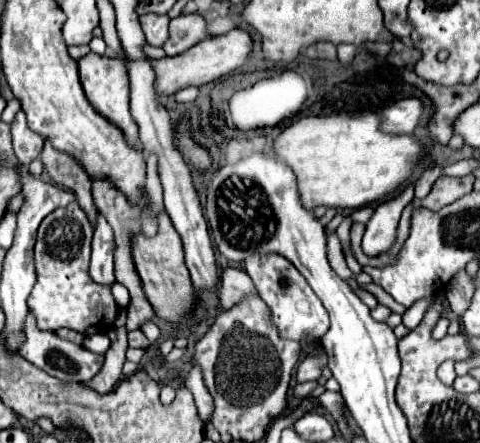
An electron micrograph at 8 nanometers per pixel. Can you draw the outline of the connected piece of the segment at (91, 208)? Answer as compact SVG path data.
M45 141L43 153L41 153L41 161L45 165L45 171L49 175L49 179L61 187L65 187L67 191L75 193L79 207L89 215L89 221L95 223L95 205L91 199L91 179L87 175L87 171L83 171L83 165L73 157L67 155L63 151L55 151L55 147L51 147L51 141Z

